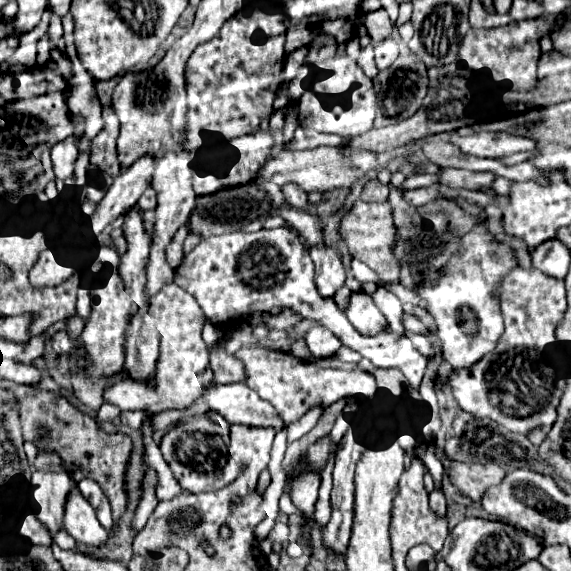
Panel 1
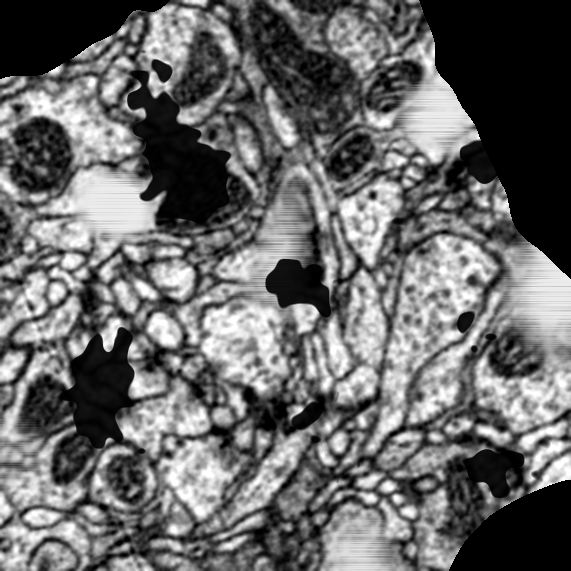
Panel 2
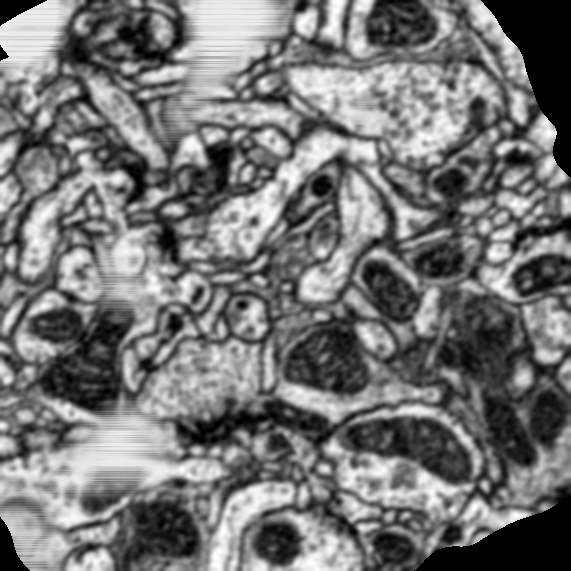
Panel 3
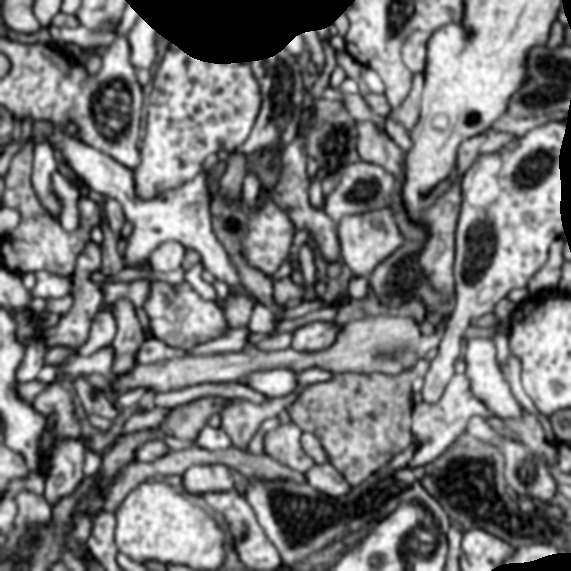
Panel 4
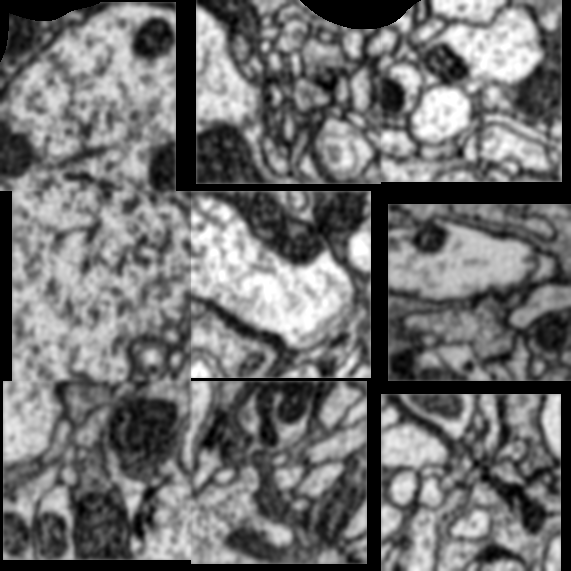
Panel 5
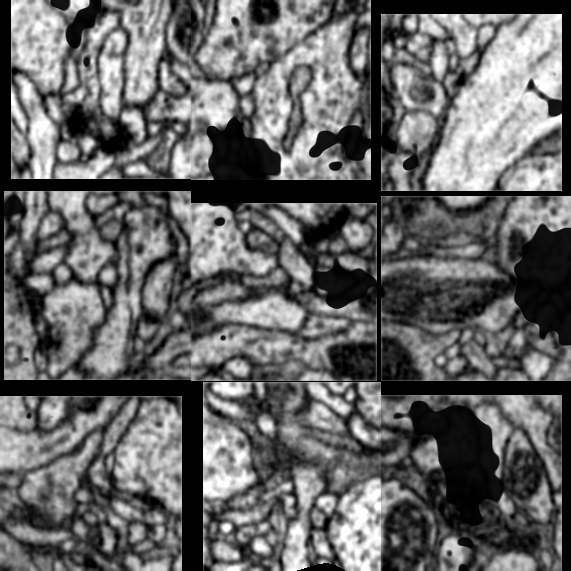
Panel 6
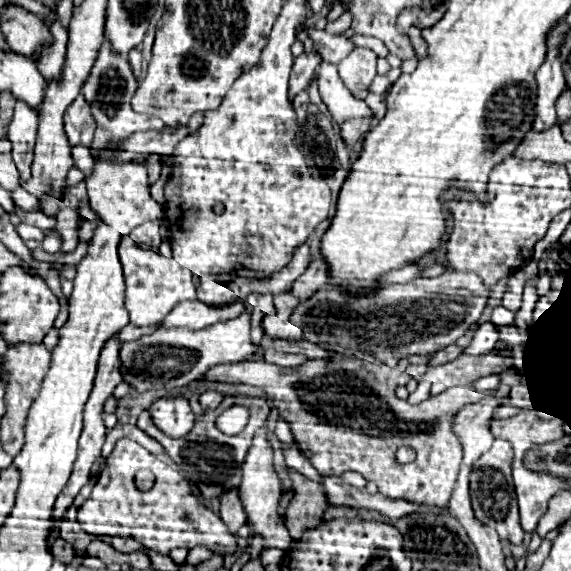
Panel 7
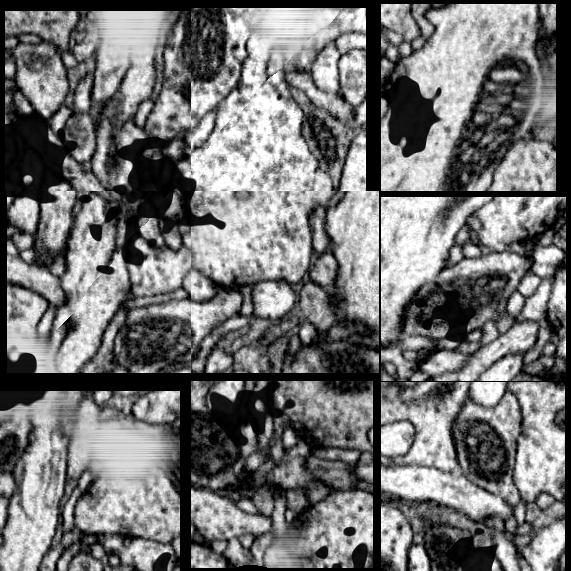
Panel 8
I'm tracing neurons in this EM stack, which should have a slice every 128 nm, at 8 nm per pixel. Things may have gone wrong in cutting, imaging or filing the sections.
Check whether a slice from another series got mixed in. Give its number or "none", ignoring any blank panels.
5

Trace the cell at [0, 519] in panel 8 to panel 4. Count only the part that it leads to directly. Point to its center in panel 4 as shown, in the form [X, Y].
[67, 474]

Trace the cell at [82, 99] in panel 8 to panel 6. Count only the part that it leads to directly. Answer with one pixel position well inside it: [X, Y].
[146, 22]

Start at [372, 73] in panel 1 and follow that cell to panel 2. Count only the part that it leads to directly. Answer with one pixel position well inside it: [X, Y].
[392, 159]

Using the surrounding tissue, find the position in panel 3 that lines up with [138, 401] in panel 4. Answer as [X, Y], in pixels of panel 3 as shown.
[122, 154]

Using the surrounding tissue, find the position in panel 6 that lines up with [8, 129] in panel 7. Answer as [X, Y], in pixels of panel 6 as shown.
[95, 75]

